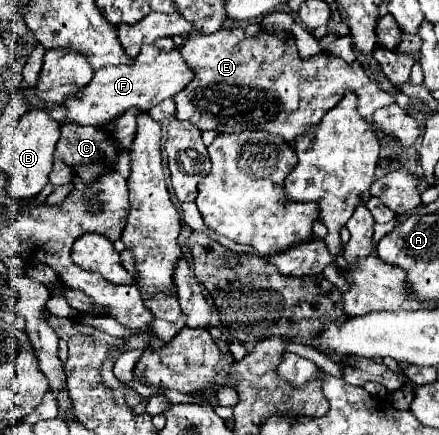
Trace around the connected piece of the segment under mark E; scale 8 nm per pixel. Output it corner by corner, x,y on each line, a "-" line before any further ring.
228,28
228,36
222,30
214,34
190,34
186,44
180,48
186,64
192,68
194,78
178,92
172,100
176,104
176,118
190,120
200,130
216,130
226,134
240,134
246,130
264,130
272,132
284,142
292,144
298,136
308,132
308,128
320,124
322,116
334,108
348,90
358,96
358,112
364,118
370,118
378,108
394,104
394,96
384,92
366,72
366,68
354,60
352,64
344,62
334,54
318,54
318,66
312,60
302,60
296,50
294,36
290,32
258,32
256,36
246,36
242,28

